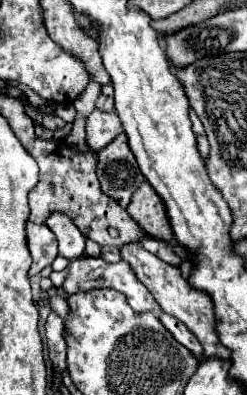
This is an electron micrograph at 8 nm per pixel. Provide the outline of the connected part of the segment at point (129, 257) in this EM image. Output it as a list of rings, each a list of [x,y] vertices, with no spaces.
[[[132,243],[132,245],[126,245],[122,247],[122,259],[128,261],[138,279],[148,287],[148,291],[154,295],[154,299],[160,303],[162,311],[180,319],[196,337],[198,341],[202,343],[204,347],[204,355],[206,357],[222,357],[222,359],[230,359],[230,351],[220,343],[218,339],[218,333],[216,333],[216,315],[214,315],[214,303],[210,299],[210,295],[206,295],[206,291],[200,291],[196,287],[190,287],[188,281],[180,275],[180,269],[174,267],[174,265],[168,265],[164,261],[160,261],[158,257],[154,257],[152,253],[144,251],[140,243]]]

